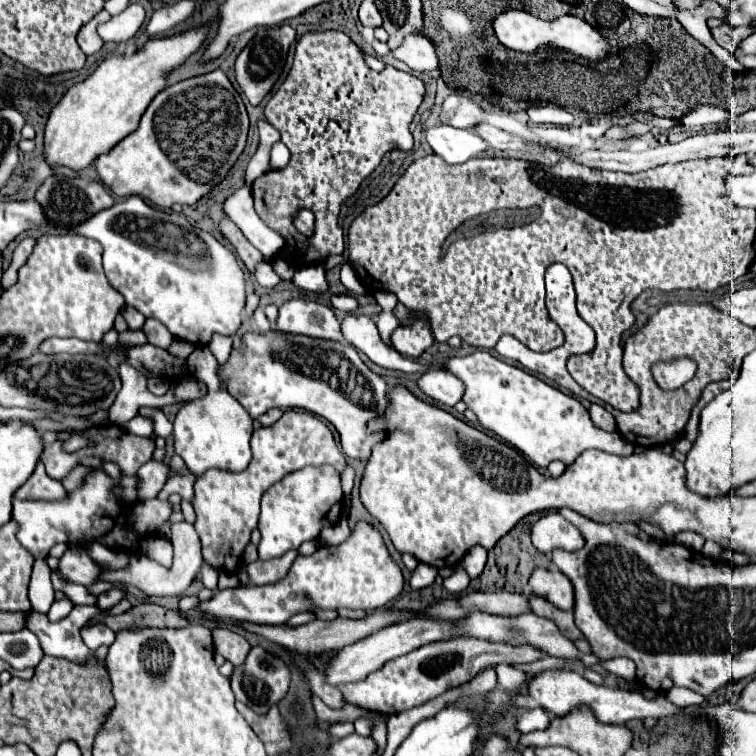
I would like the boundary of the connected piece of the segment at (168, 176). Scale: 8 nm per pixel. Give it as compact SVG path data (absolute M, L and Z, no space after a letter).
M217 69L201 77L185 79L157 93L157 97L141 117L139 129L117 143L117 147L113 147L109 155L99 157L95 161L95 169L103 185L107 185L117 197L137 195L163 209L169 209L173 203L195 205L205 193L209 193L223 181L227 171L241 155L248 131L249 117L245 105L231 85L227 73L223 69Z

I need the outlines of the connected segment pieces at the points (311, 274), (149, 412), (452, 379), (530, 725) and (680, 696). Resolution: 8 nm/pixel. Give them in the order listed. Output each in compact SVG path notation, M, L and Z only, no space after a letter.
M311 263L311 265L305 265L305 267L297 269L295 275L293 275L293 283L299 289L313 291L313 293L329 291L329 283L327 283L325 277L325 268L320 264Z
M141 407L139 413L145 415L145 417L151 417L151 419L155 421L155 435L159 435L159 437L169 437L169 435L171 435L173 425L171 425L171 421L163 415L163 411L151 409L151 407Z
M449 371L423 373L419 377L417 385L435 403L441 403L441 405L447 405L447 407L453 407L461 399L461 395L463 395L461 381L455 375L449 375Z
M543 707L525 709L525 711L519 715L517 729L519 729L521 733L529 733L529 731L535 731L535 729L545 729L545 727L549 727L549 721L551 721L551 715L549 715L549 711L545 711Z
M673 687L665 693L665 697L677 707L693 707L693 705L701 705L705 701L703 695L691 691L691 689L685 689L685 687Z

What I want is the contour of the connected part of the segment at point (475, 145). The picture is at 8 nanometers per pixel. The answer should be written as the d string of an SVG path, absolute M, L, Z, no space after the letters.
M449 125L427 129L427 143L433 153L443 157L449 165L465 163L467 159L479 157L489 149L489 145L471 129L453 129Z

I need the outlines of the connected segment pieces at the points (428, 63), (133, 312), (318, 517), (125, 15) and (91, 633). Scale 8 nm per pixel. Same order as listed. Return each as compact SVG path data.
M407 35L403 43L391 51L391 55L399 61L405 61L413 71L431 71L439 67L433 43L419 35Z
M123 307L121 315L125 317L125 321L127 321L127 327L129 327L131 331L137 331L137 329L141 329L141 327L143 327L143 323L145 323L145 317L143 317L143 315L141 315L137 309L133 309L133 307Z
M305 467L285 475L279 483L271 485L261 499L259 559L283 557L289 549L300 547L303 541L315 539L323 527L339 521L341 509L343 493L333 467Z
M131 3L123 13L111 17L111 21L99 25L97 33L103 41L123 43L131 39L145 21L145 9L139 3Z
M95 623L95 625L83 629L83 639L85 639L87 647L91 651L95 651L99 645L111 645L115 639L115 633L109 627L105 627L105 623Z

